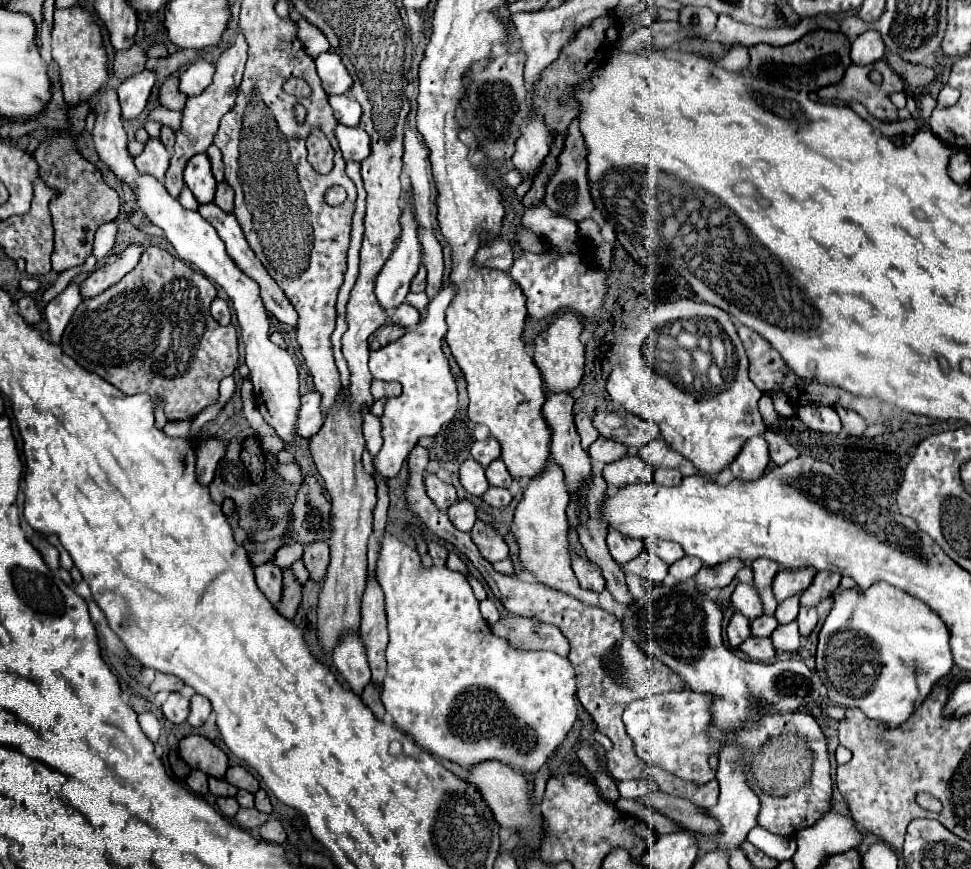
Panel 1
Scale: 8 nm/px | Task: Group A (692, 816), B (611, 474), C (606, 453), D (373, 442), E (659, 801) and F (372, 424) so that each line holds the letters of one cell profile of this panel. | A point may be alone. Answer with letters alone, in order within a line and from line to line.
A E
B
C
D F

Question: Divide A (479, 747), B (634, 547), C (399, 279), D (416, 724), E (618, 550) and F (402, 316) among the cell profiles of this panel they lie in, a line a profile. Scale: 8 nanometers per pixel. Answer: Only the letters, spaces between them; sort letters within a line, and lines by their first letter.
A D
B E
C
F

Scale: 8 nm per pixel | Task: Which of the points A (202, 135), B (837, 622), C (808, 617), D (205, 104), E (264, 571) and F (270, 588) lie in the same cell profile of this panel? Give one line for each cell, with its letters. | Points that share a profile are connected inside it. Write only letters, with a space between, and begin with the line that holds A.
A D
B
C
E F

